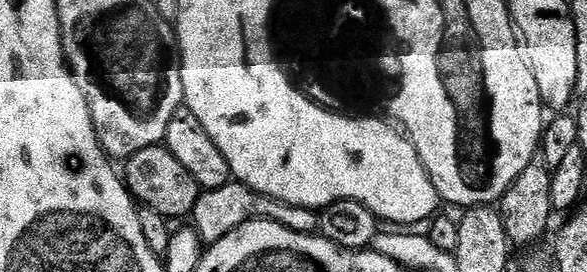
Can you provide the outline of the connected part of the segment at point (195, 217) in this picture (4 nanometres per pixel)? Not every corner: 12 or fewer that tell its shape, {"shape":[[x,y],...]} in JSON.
{"shape":[[234,180],[202,191],[190,225],[204,244],[241,224],[276,222],[315,234],[316,211]]}

